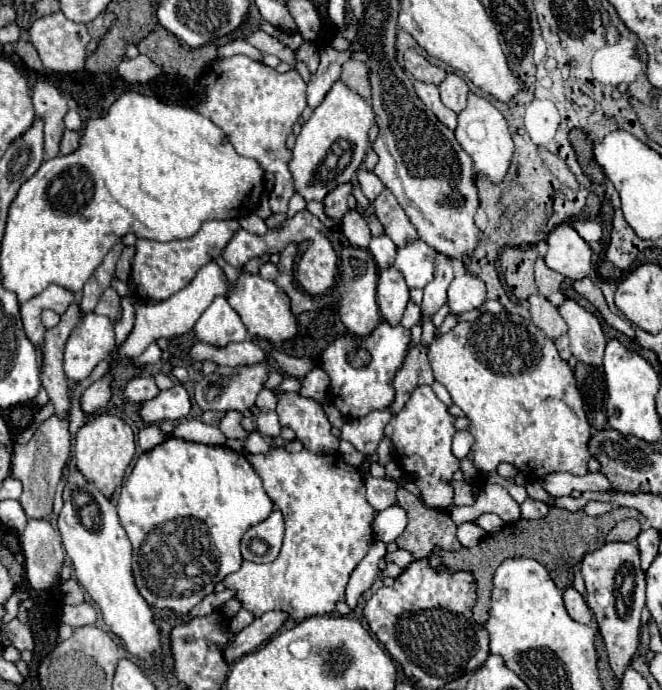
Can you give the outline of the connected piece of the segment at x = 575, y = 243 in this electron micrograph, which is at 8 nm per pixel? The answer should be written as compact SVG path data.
M571 223L557 225L549 237L549 251L545 255L545 263L571 279L583 279L591 271L591 247L579 237Z

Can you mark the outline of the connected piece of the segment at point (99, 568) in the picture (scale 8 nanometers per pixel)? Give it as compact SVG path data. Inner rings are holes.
M75 461L65 465L63 481L65 481L65 489L63 489L65 505L59 513L59 531L63 537L63 547L71 557L77 581L99 605L103 613L103 621L123 641L125 649L131 655L139 657L145 665L155 667L155 659L151 657L159 649L159 629L153 621L151 607L135 587L131 573L131 541L117 519L117 507L93 483L87 483L87 479L83 479L83 473L75 467ZM75 491L89 493L93 505L77 507L73 503Z

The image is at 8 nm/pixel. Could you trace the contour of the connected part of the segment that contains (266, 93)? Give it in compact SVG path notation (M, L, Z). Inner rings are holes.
M331 45L321 47L319 69L315 75L311 75L309 83L305 83L295 69L287 73L277 73L275 69L263 65L261 61L253 61L243 55L235 55L229 59L215 59L207 65L207 75L201 81L205 99L201 101L197 111L209 117L215 125L219 125L225 131L225 135L229 137L239 155L257 159L263 171L275 175L275 187L269 197L273 213L287 213L289 199L295 193L295 185L291 183L291 171L287 167L287 163L291 161L287 137L291 135L293 123L299 119L307 104L311 109L315 109L325 99L327 91L341 75L343 63L351 59L351 55L353 55L351 49L337 51Z

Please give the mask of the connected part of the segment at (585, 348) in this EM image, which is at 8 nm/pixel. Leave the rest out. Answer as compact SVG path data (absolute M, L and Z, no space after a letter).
M565 299L565 303L559 307L559 313L569 325L567 335L571 341L573 357L587 365L601 365L607 339L597 315L573 299Z

